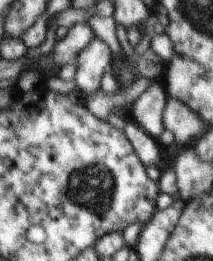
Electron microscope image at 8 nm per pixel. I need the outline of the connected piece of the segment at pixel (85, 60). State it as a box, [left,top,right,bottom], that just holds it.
[75,37,111,100]

